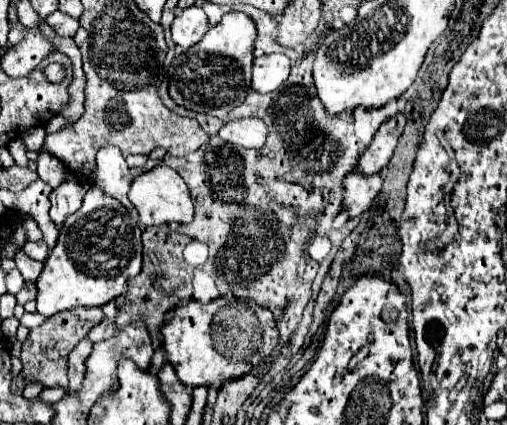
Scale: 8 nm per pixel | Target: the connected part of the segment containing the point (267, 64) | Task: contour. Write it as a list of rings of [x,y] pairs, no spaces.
[[[284,54],[258,56],[252,62],[252,88],[260,94],[276,90],[290,74],[290,60]]]

